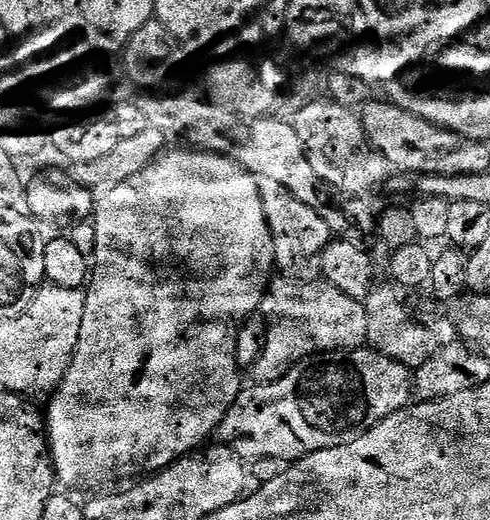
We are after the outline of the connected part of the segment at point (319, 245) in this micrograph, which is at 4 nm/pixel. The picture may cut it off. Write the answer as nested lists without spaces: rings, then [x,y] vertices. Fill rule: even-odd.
[[[264,182],[262,193],[279,273],[284,273],[288,277],[285,279],[292,284],[314,284],[314,276],[322,276],[324,272],[322,256],[334,240],[332,229],[326,220],[322,220],[322,216],[318,216],[318,212],[314,212],[314,208],[306,208],[302,200],[275,182]]]

